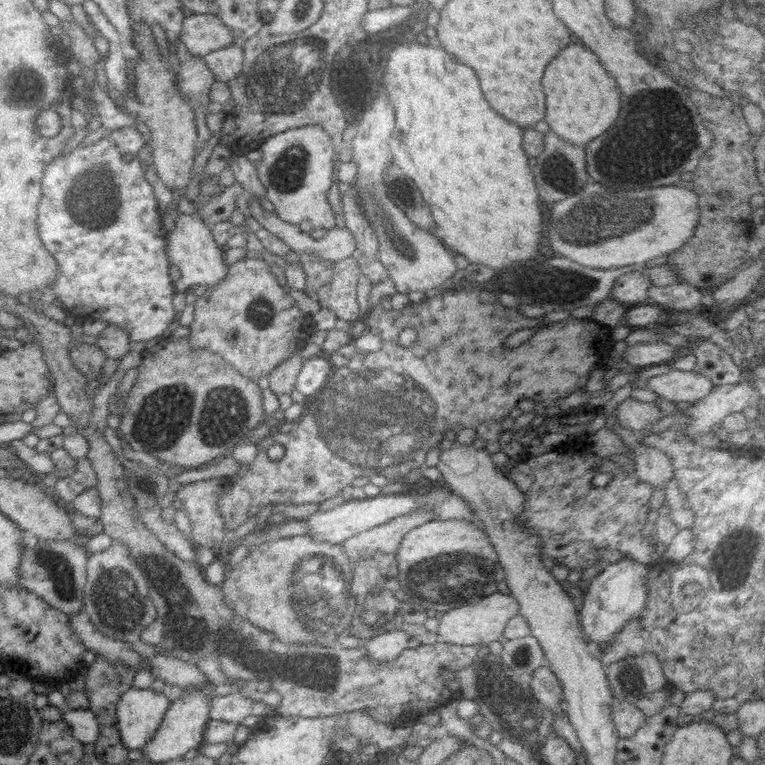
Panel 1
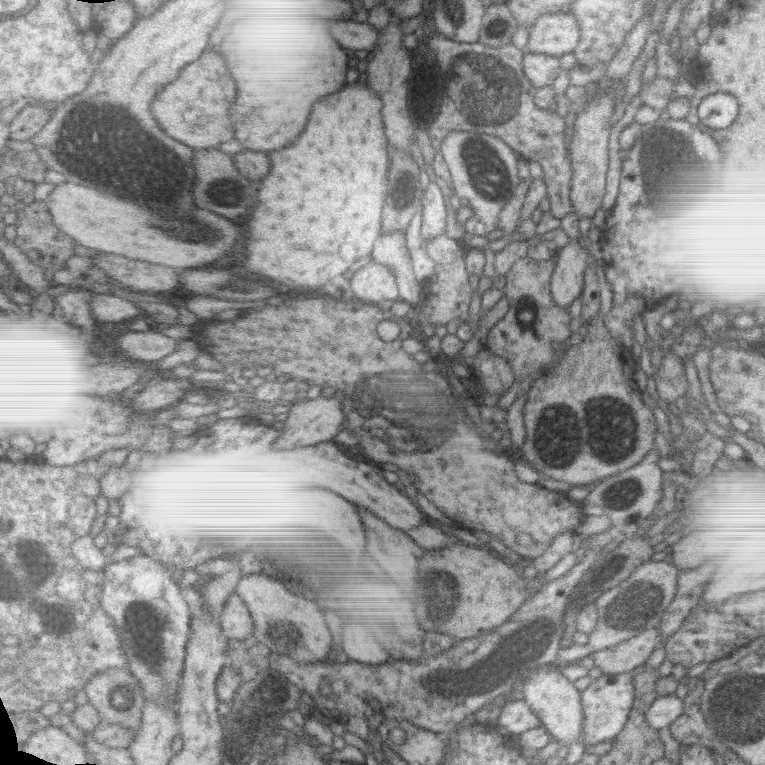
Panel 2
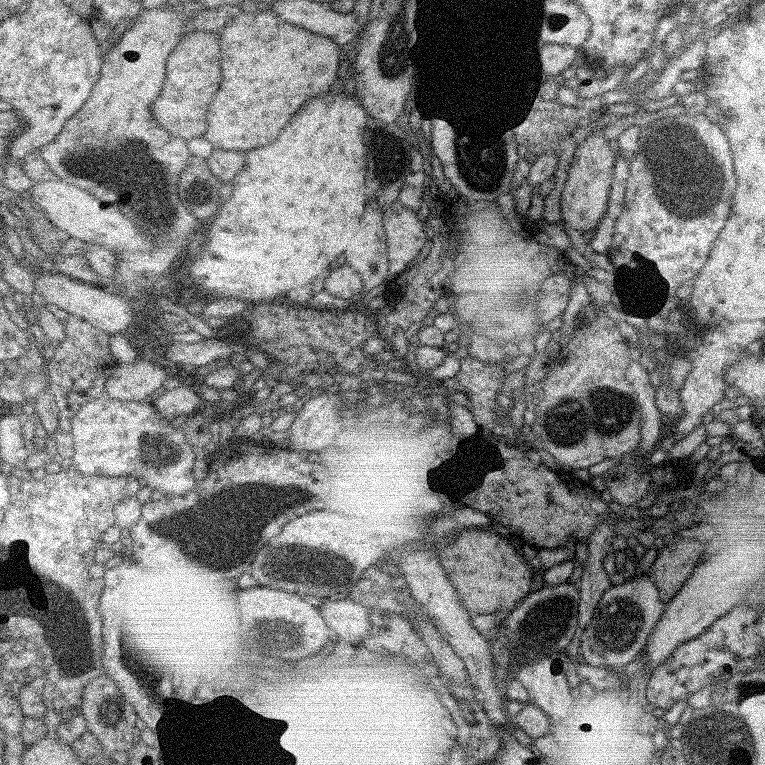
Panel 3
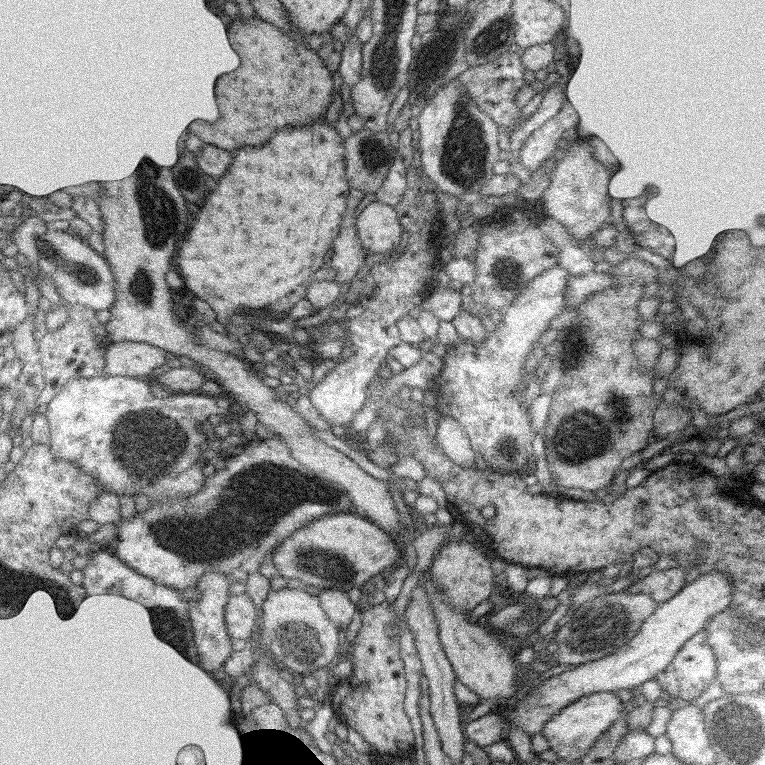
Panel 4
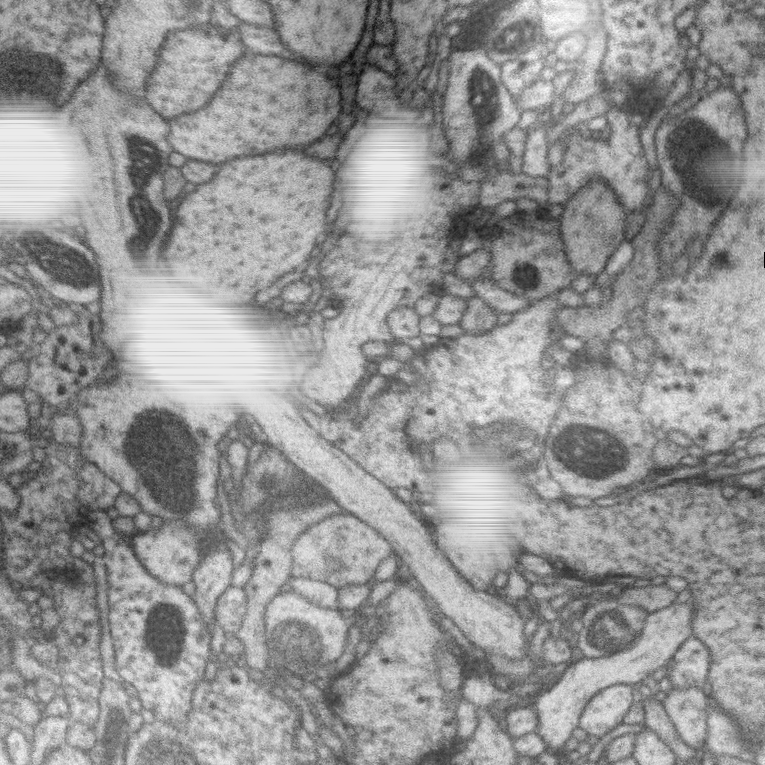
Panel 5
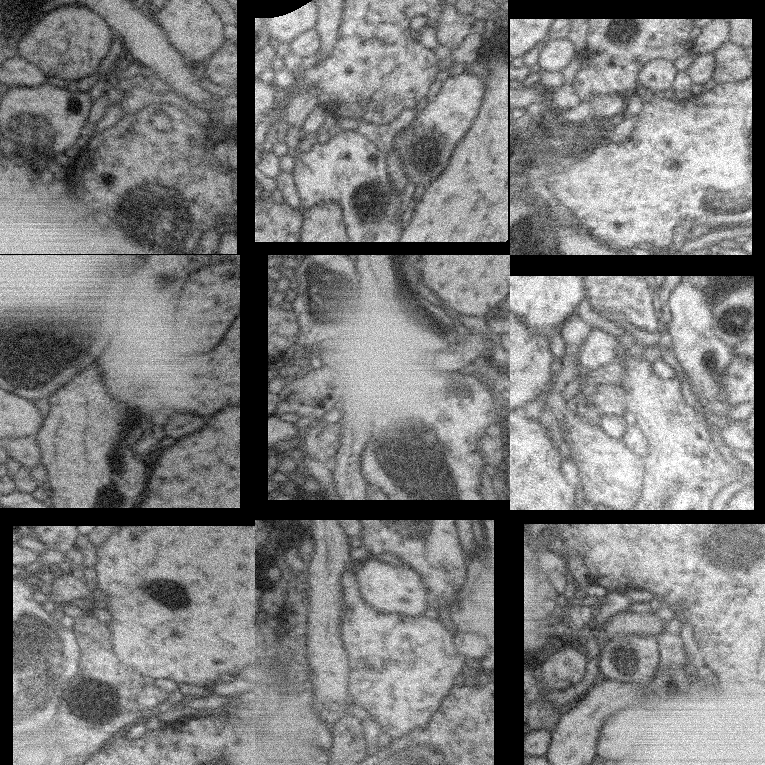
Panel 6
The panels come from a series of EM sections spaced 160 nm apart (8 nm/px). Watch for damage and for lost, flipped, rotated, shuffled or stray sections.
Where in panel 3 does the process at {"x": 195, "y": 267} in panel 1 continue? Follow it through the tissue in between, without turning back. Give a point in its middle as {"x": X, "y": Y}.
{"x": 555, "y": 297}

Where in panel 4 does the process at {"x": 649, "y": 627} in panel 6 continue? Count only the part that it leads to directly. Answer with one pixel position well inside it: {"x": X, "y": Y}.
{"x": 665, "y": 584}

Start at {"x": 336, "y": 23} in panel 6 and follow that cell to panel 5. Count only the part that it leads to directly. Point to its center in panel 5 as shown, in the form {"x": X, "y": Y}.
{"x": 585, "y": 84}

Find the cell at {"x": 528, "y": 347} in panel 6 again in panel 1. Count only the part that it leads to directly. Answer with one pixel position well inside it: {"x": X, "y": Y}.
{"x": 503, "y": 31}

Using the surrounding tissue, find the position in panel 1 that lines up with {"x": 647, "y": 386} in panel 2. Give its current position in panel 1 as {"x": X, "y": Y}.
{"x": 124, "y": 379}

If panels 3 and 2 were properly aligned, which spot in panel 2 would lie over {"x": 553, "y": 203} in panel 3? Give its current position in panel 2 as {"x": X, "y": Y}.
{"x": 555, "y": 205}

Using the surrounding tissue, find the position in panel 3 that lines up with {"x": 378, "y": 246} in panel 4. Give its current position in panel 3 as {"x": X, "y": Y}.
{"x": 399, "y": 242}

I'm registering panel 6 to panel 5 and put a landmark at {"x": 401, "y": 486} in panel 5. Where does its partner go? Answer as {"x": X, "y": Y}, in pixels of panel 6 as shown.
{"x": 634, "y": 242}

